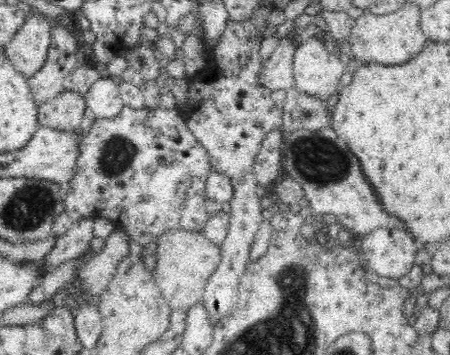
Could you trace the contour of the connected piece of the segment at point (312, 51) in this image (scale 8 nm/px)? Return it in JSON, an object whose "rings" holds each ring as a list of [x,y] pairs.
{"rings":[[[315,27],[313,31],[308,31],[301,36],[303,40],[297,46],[294,55],[294,86],[308,95],[326,100],[330,95],[338,93],[339,78],[347,72],[347,68],[334,52],[326,48],[323,44],[324,40],[318,38],[320,33],[322,33],[321,29]]]}

